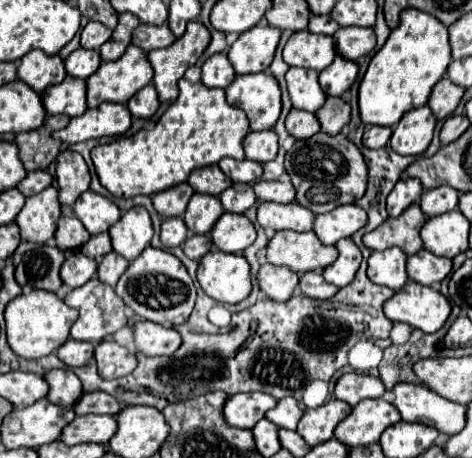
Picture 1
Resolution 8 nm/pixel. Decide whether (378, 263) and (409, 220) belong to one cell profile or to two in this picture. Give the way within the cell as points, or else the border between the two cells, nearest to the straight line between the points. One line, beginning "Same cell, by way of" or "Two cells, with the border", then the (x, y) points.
Two cells, with the border (371, 252), (385, 251), (390, 247), (397, 247), (400, 248), (407, 256)

